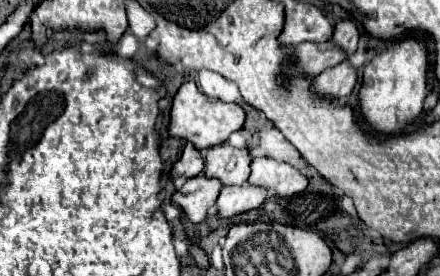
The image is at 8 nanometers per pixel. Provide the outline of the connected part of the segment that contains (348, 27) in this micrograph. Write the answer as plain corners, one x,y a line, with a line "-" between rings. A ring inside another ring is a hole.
342,20
336,24
334,28
334,36
332,40
346,52
346,54
354,54
356,46
358,46
358,38
360,38
360,30
352,20

